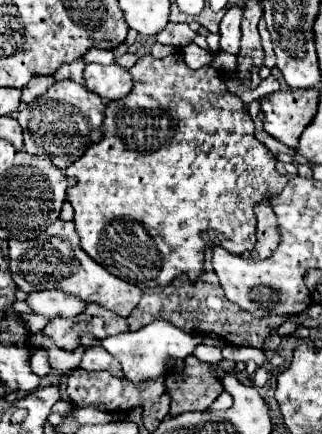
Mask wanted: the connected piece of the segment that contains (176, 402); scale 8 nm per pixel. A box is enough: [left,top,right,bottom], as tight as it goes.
[167,357,221,417]

